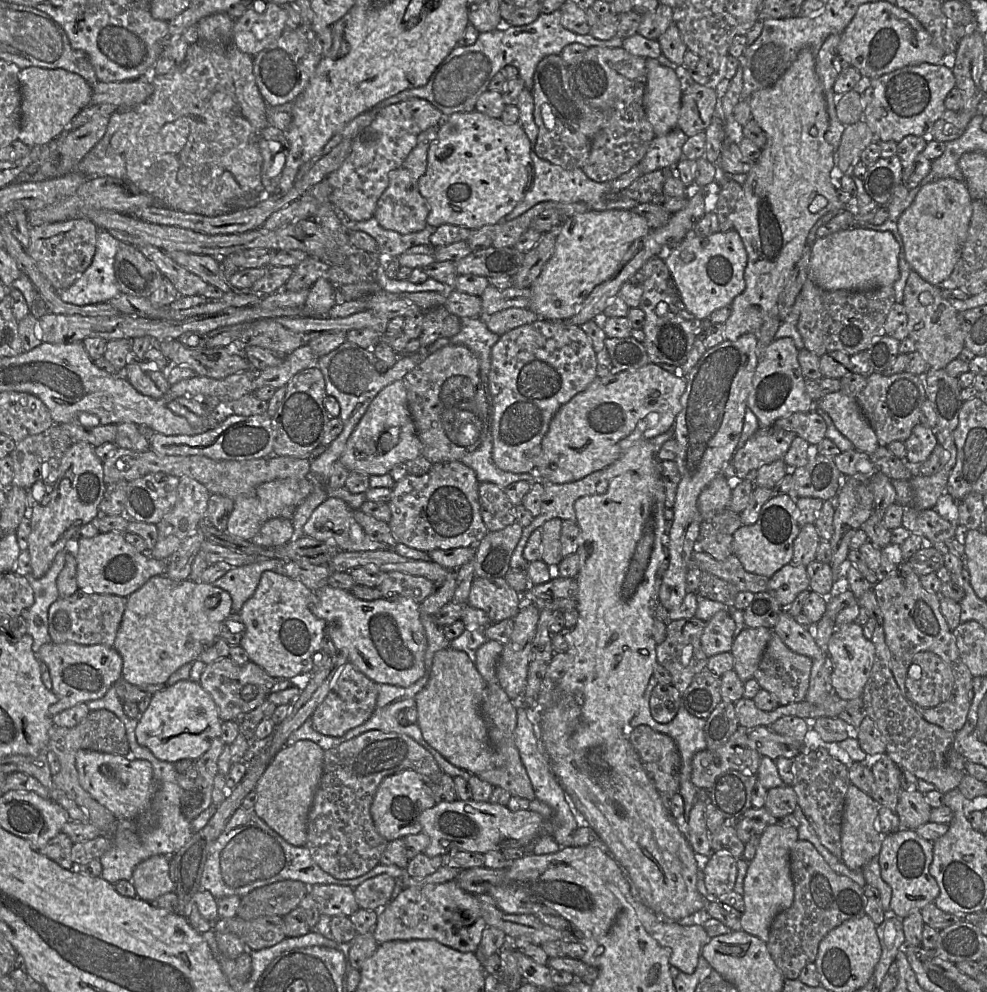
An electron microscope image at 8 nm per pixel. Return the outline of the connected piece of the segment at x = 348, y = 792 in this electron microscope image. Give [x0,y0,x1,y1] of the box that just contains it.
[307,730,443,879]

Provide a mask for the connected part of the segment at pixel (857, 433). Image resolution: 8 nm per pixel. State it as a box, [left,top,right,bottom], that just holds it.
[816,390,879,453]

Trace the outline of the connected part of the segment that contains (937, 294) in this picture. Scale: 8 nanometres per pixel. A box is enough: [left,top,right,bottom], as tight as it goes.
[902,269,965,369]

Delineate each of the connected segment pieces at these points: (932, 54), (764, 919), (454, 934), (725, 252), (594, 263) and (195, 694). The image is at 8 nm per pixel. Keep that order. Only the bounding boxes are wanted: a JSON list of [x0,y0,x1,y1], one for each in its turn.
[[838,1,948,79],[739,823,798,942],[372,880,487,953],[666,230,747,319],[528,209,651,320],[135,680,222,763]]

